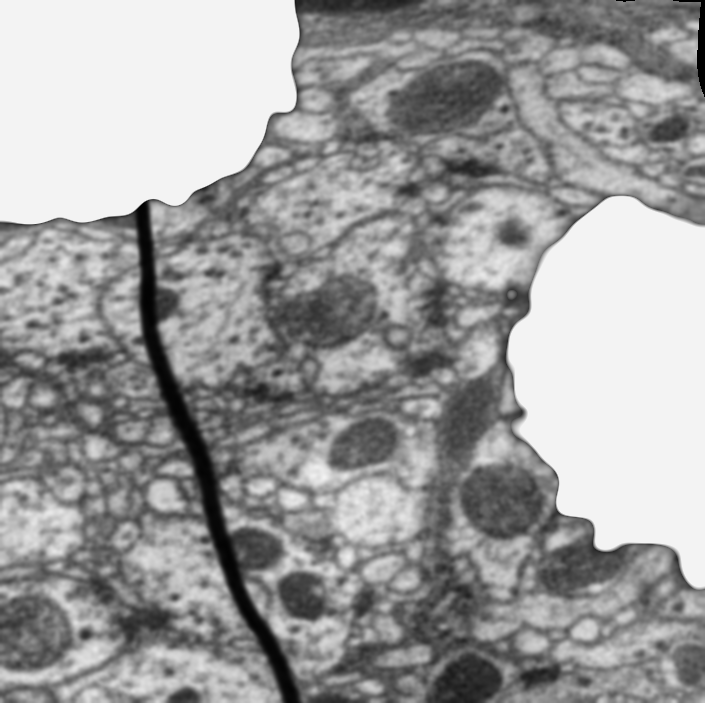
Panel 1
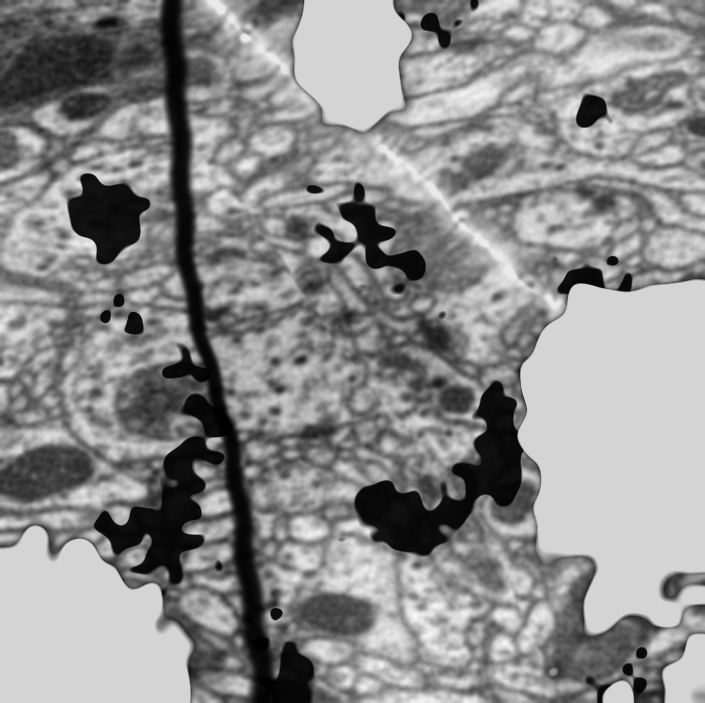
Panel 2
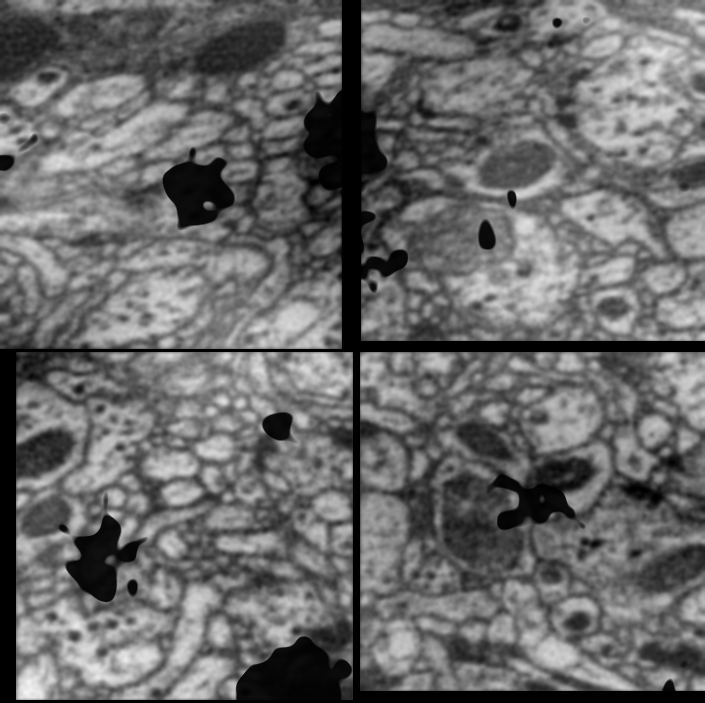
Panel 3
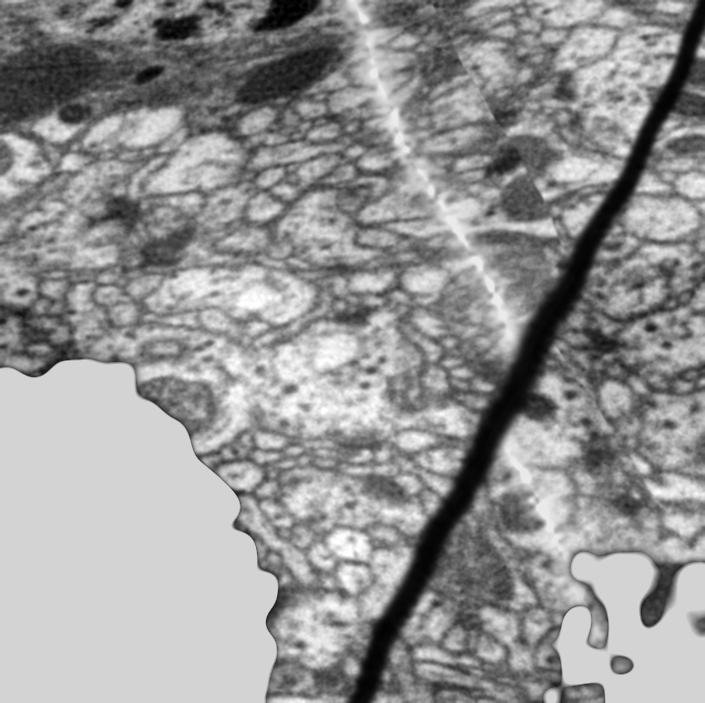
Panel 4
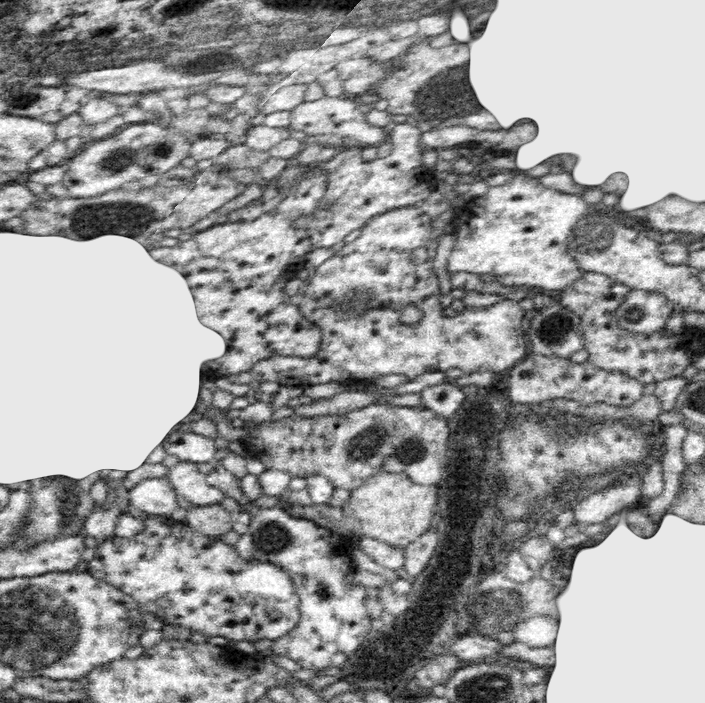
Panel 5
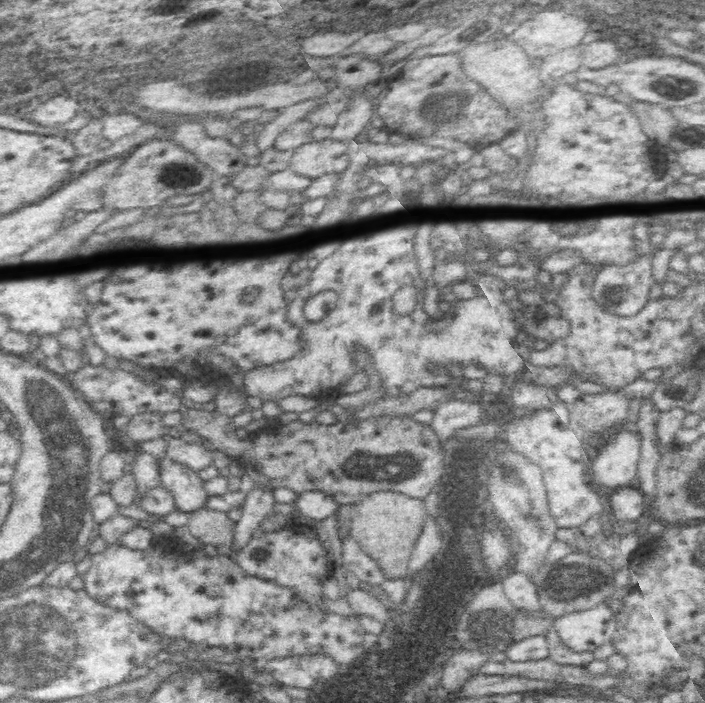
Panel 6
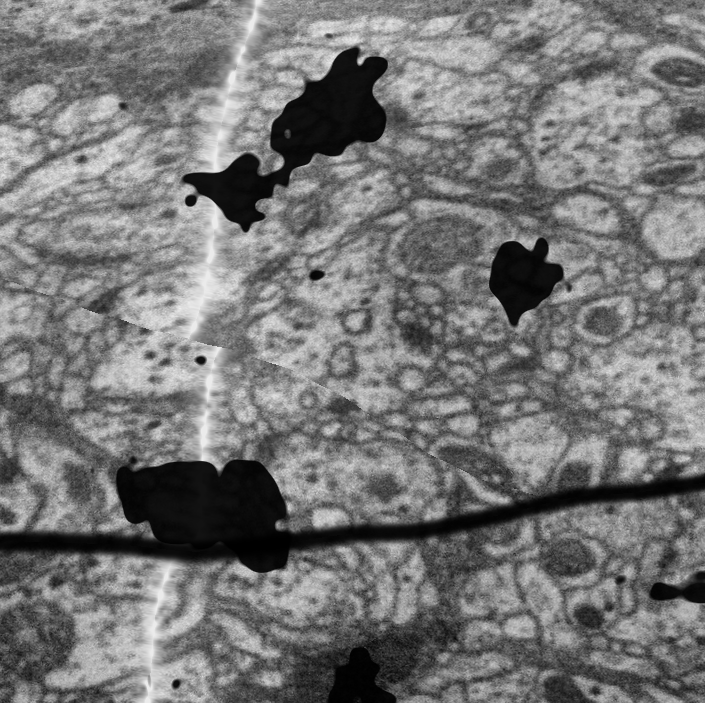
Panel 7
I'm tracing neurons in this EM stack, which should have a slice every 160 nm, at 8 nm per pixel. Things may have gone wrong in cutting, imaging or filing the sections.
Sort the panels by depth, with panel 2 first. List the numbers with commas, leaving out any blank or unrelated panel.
2, 4, 3, 7, 6, 5, 1

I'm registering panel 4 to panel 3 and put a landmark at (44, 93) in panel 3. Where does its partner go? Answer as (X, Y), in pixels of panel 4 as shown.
(73, 124)

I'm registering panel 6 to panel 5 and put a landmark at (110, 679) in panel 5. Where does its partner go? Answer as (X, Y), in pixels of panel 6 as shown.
(109, 694)

